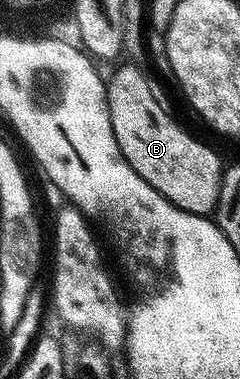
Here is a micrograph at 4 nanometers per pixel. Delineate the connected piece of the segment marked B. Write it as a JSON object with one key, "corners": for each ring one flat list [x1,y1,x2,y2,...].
{"corners":[[123,64,106,82,108,111,114,140,122,156,170,204,191,214,211,215,220,195,220,158,204,142,187,134,156,99,148,78,139,65]]}

